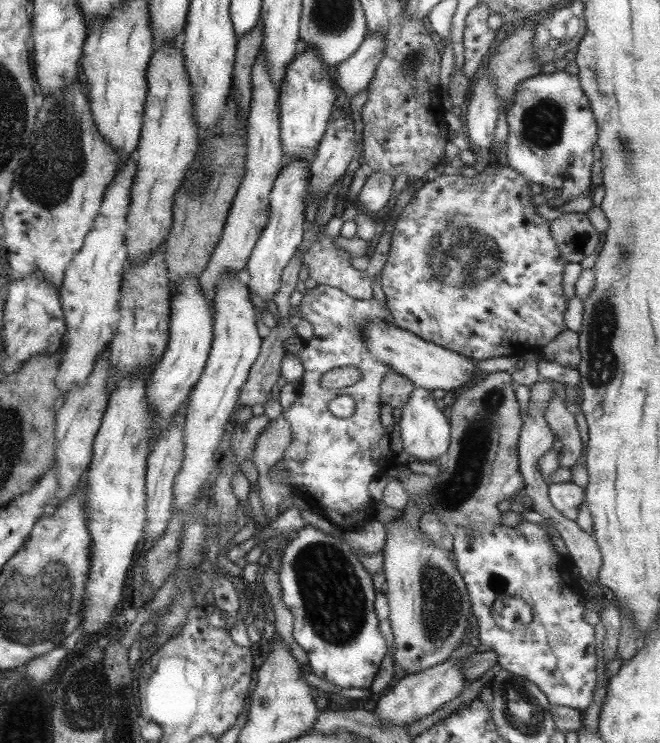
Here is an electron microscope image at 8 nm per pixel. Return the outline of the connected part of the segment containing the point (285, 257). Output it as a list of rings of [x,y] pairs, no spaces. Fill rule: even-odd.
[[[310,155],[303,160],[293,158],[289,162],[284,162],[269,190],[267,224],[263,227],[251,250],[246,265],[247,269],[244,272],[245,288],[249,290],[251,304],[257,315],[261,312],[261,308],[266,308],[265,303],[267,300],[271,300],[271,296],[275,294],[283,268],[287,266],[289,258],[295,254],[301,244],[305,229],[303,201],[307,197],[307,185],[309,185],[307,179],[309,179],[309,160],[311,158]]]

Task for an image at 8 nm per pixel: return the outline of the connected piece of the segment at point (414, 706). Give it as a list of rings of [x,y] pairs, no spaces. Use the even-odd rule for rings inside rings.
[[[461,657],[447,659],[431,666],[431,668],[401,677],[392,685],[389,692],[379,698],[371,713],[379,721],[385,721],[385,723],[391,723],[391,725],[408,726],[412,722],[423,718],[423,716],[435,712],[437,708],[443,706],[445,702],[453,700],[461,690],[466,688],[465,677],[459,671],[459,664],[461,664]]]

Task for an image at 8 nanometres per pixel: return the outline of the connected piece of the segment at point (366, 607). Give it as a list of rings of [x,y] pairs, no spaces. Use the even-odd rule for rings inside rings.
[[[307,525],[297,531],[297,536],[285,544],[279,561],[278,569],[278,583],[281,586],[281,600],[285,603],[287,610],[293,615],[292,621],[292,637],[293,640],[306,652],[307,662],[305,670],[311,674],[315,674],[317,678],[333,684],[333,686],[339,686],[339,688],[370,688],[373,676],[377,674],[379,670],[379,664],[385,656],[387,651],[387,645],[385,639],[379,632],[378,620],[374,612],[373,602],[375,597],[374,586],[372,584],[372,576],[363,568],[362,564],[358,560],[356,553],[345,544],[342,540],[335,537],[335,534],[323,534],[323,532],[316,530],[315,528]]]

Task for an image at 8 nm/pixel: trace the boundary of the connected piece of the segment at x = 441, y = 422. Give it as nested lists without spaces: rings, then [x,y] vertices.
[[[413,388],[407,402],[400,409],[402,413],[399,428],[396,428],[394,435],[395,445],[403,448],[403,452],[409,454],[410,459],[418,462],[436,460],[446,453],[450,441],[449,418],[437,408],[431,391]]]

